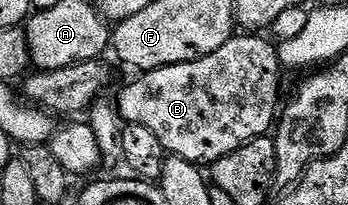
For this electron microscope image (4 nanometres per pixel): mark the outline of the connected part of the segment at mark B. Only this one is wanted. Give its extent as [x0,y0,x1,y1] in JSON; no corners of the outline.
[116,34,284,166]

